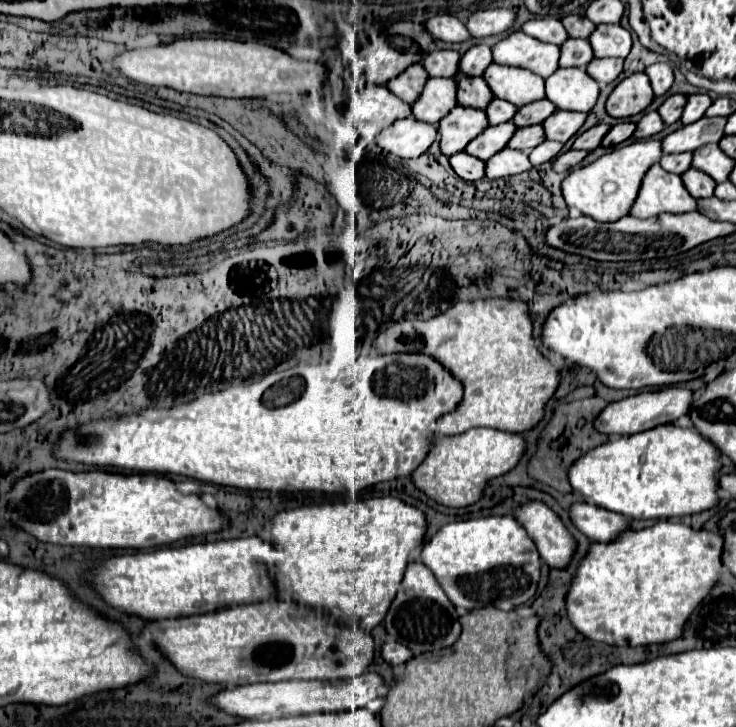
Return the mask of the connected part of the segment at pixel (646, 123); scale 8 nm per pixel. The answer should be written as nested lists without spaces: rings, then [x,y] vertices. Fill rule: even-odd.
[[[648,112],[648,114],[644,114],[644,118],[638,122],[634,136],[636,136],[638,140],[642,140],[642,138],[650,138],[650,136],[662,132],[664,128],[666,128],[666,124],[662,122],[660,114],[658,114],[658,112]]]

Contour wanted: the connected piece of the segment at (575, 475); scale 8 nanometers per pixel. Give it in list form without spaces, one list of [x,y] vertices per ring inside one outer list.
[[[664,424],[640,434],[614,438],[590,450],[572,466],[568,478],[572,488],[588,502],[634,520],[688,516],[718,504],[720,456],[720,450],[700,432]]]

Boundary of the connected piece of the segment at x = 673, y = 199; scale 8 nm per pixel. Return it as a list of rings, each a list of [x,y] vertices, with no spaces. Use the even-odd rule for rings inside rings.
[[[656,164],[644,176],[644,186],[640,188],[630,214],[636,218],[652,218],[662,212],[684,214],[696,208],[696,198],[690,196],[682,178],[678,174],[666,172],[660,164]]]

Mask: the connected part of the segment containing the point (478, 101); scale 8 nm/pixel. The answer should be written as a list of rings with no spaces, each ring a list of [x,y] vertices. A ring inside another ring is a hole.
[[[456,76],[456,80],[458,80],[458,104],[484,110],[492,102],[494,94],[484,78]]]

